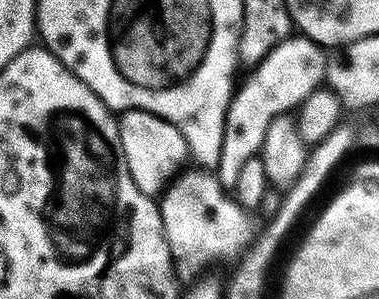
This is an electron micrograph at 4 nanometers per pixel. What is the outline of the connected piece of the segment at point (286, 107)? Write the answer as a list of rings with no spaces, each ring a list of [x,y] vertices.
[[[302,34],[292,35],[275,47],[261,63],[254,65],[252,72],[255,73],[243,85],[238,85],[237,91],[231,97],[231,105],[227,108],[227,117],[223,123],[217,179],[224,189],[234,189],[237,174],[241,174],[245,162],[260,155],[265,130],[269,130],[269,122],[298,109],[303,100],[309,98],[309,94],[320,91],[329,63],[329,56],[323,52],[326,51],[314,40],[309,40]]]

